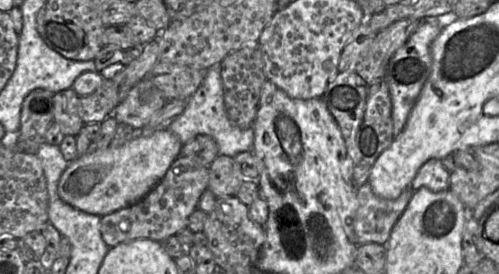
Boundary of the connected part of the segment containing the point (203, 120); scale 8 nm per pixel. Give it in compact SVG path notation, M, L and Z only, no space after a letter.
M215 64L207 69L202 84L190 96L185 110L169 125L168 129L179 138L183 145L200 134L211 136L218 145L219 155L233 158L241 152L253 152L254 129L241 129L233 125L227 116L220 64Z

